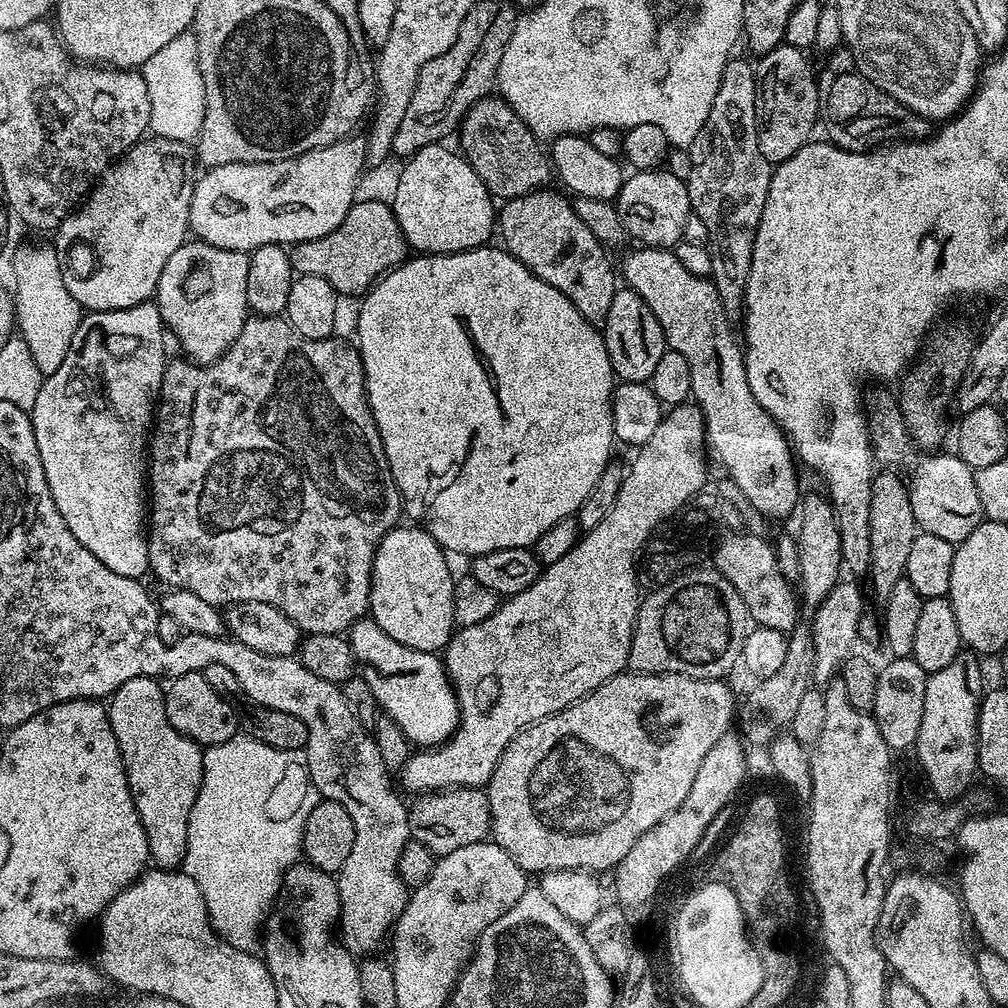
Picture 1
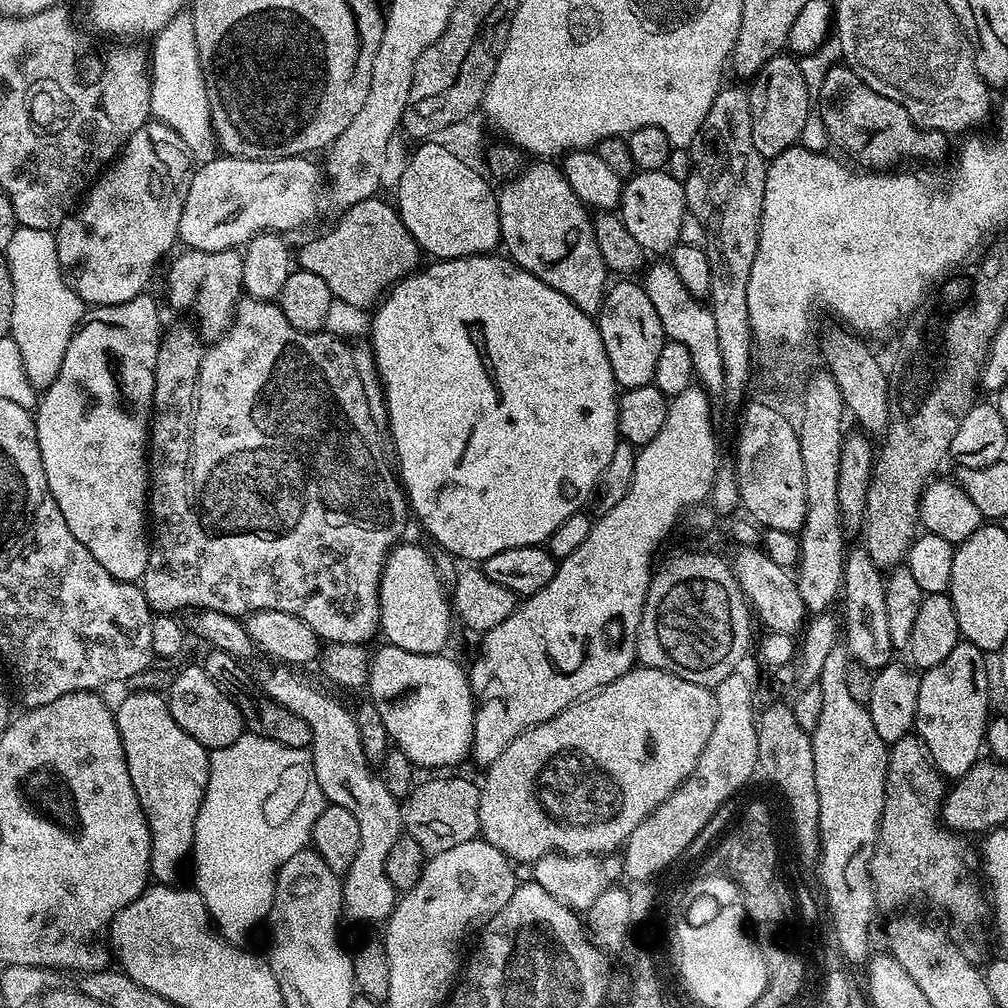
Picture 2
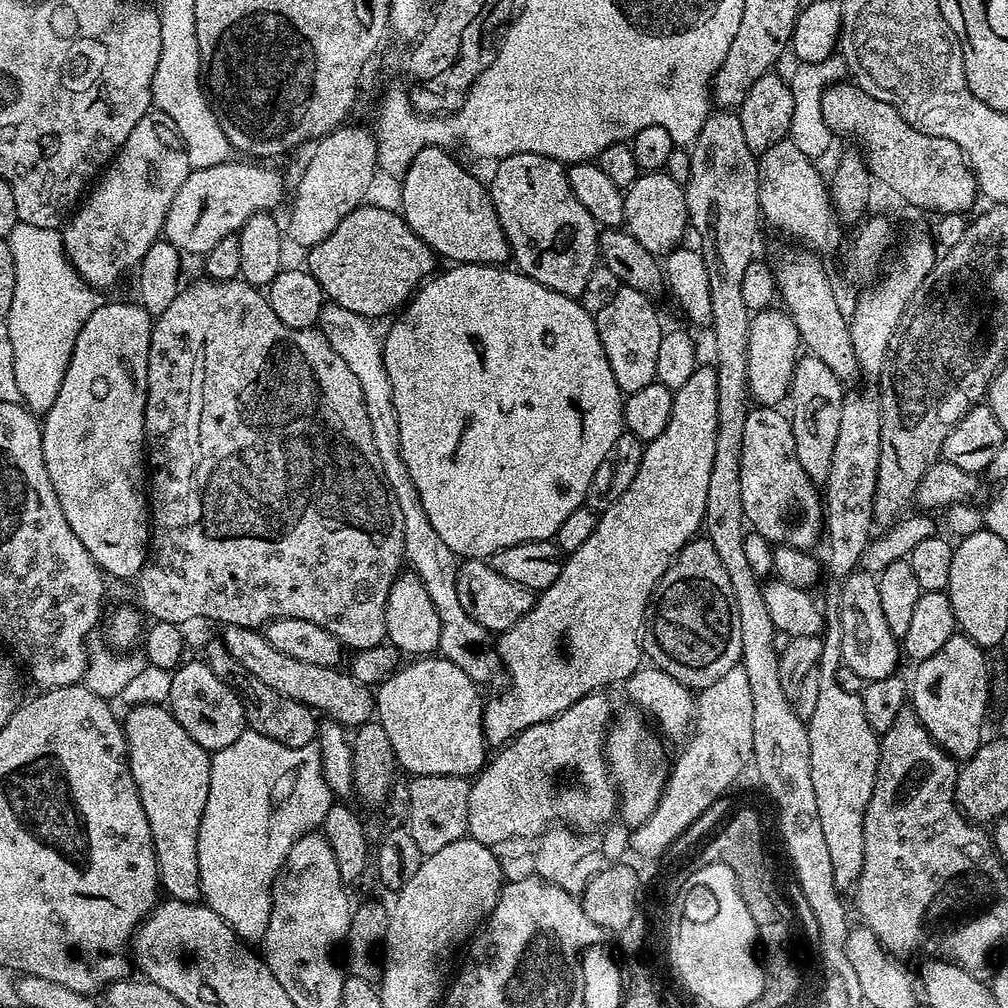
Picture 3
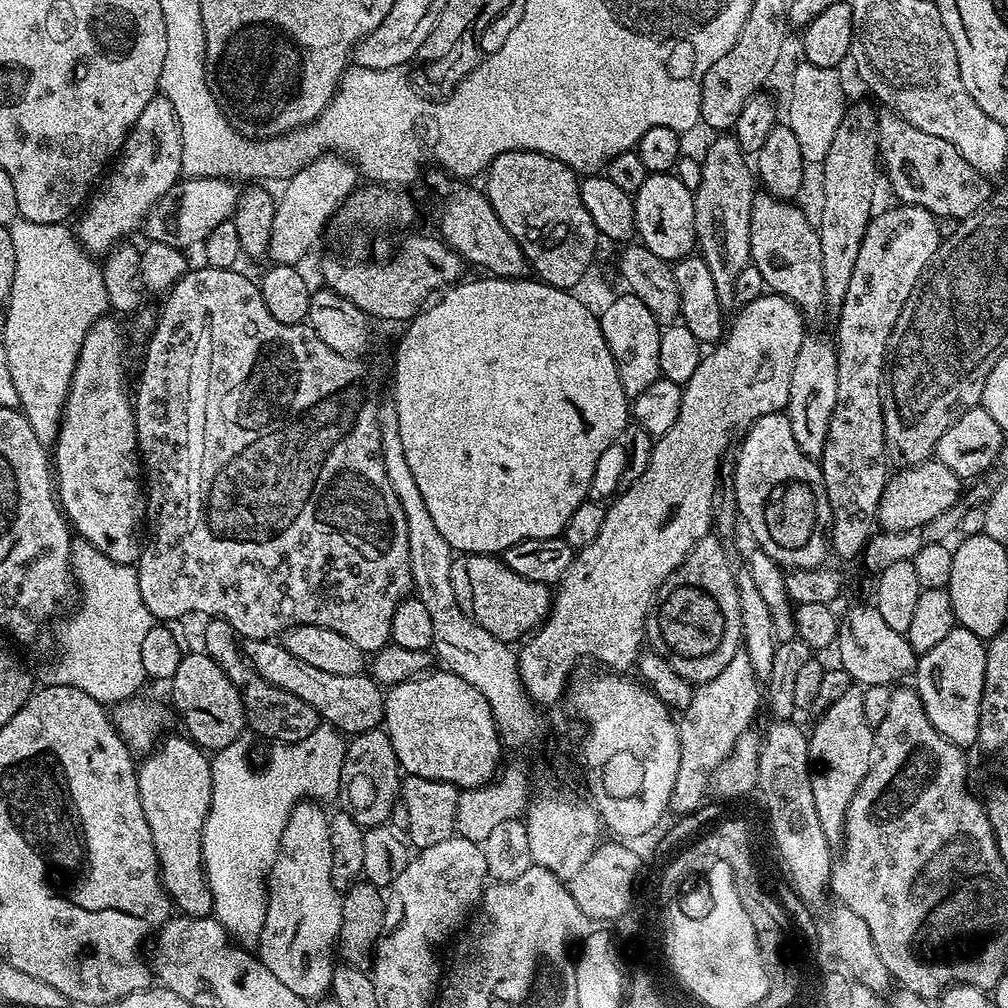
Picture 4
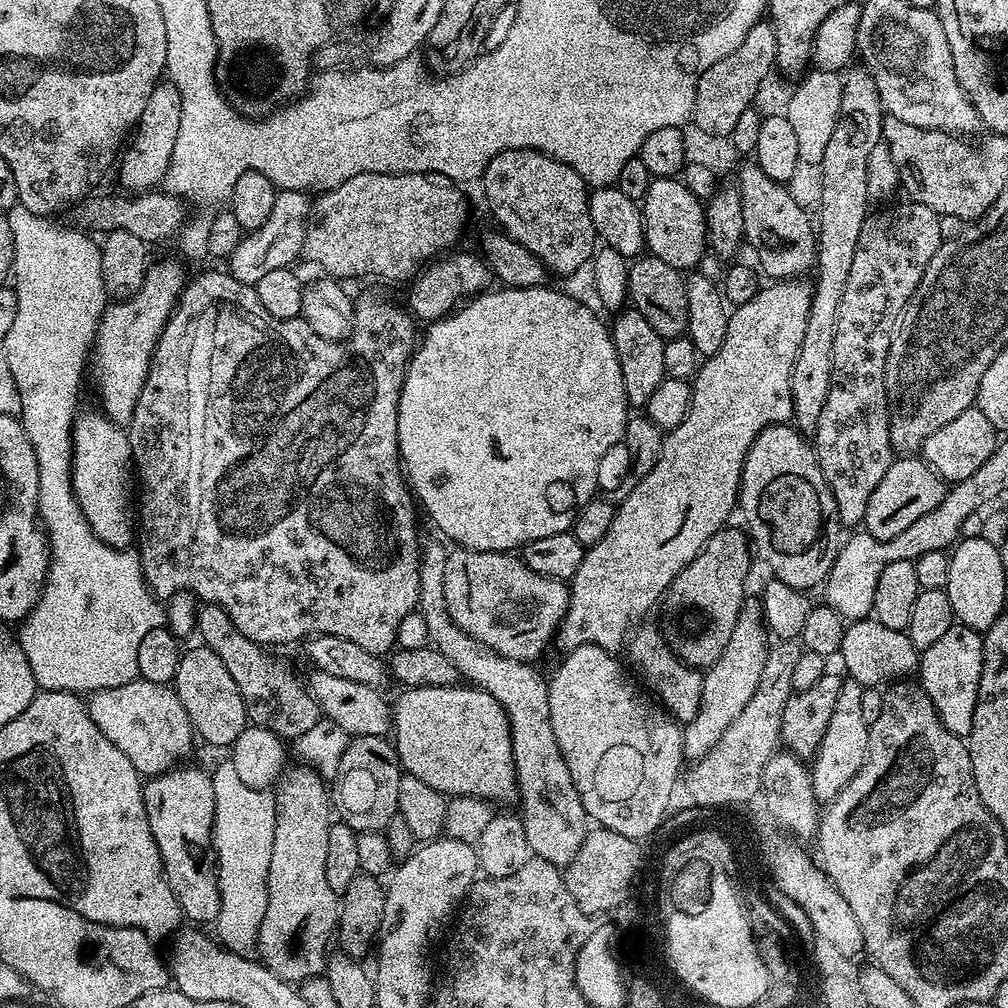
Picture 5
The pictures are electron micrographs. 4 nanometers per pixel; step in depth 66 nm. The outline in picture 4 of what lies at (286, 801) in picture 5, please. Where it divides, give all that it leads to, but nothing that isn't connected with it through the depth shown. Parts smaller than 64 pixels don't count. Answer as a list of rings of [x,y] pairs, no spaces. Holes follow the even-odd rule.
[[[301,802],[290,814],[286,830],[282,832],[282,842],[274,858],[274,866],[268,871],[266,922],[258,941],[258,955],[266,970],[270,970],[270,974],[274,974],[274,978],[278,978],[278,982],[282,982],[289,990],[294,990],[294,994],[309,1002],[319,1001],[331,989],[334,949],[340,938],[344,901],[342,893],[332,881],[329,817],[324,816],[320,808],[323,807],[316,802]]]

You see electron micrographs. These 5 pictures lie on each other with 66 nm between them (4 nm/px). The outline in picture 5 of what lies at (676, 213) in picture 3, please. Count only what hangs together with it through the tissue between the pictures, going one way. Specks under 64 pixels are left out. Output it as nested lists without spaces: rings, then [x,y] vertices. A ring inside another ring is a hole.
[[[662,176],[653,179],[642,201],[644,242],[647,251],[657,256],[666,266],[687,270],[704,256],[709,247],[708,223],[704,217],[705,205],[685,186],[683,179]]]

